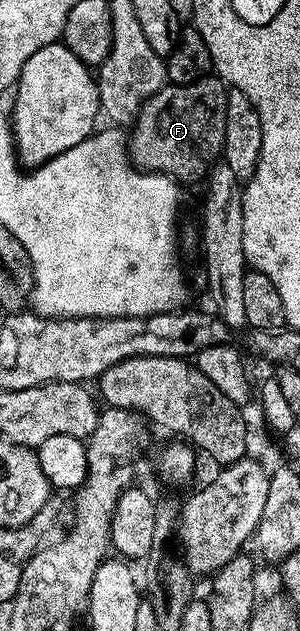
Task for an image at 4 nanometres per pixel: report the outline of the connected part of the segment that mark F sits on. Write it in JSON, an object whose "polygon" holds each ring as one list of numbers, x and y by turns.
{"polygon":[[216,77,184,85,166,85,155,92,136,114,133,136,129,139,128,158,132,166,142,172,168,175,178,181,200,180,215,159,209,134,213,131,217,145,225,141,225,96,223,84]]}

